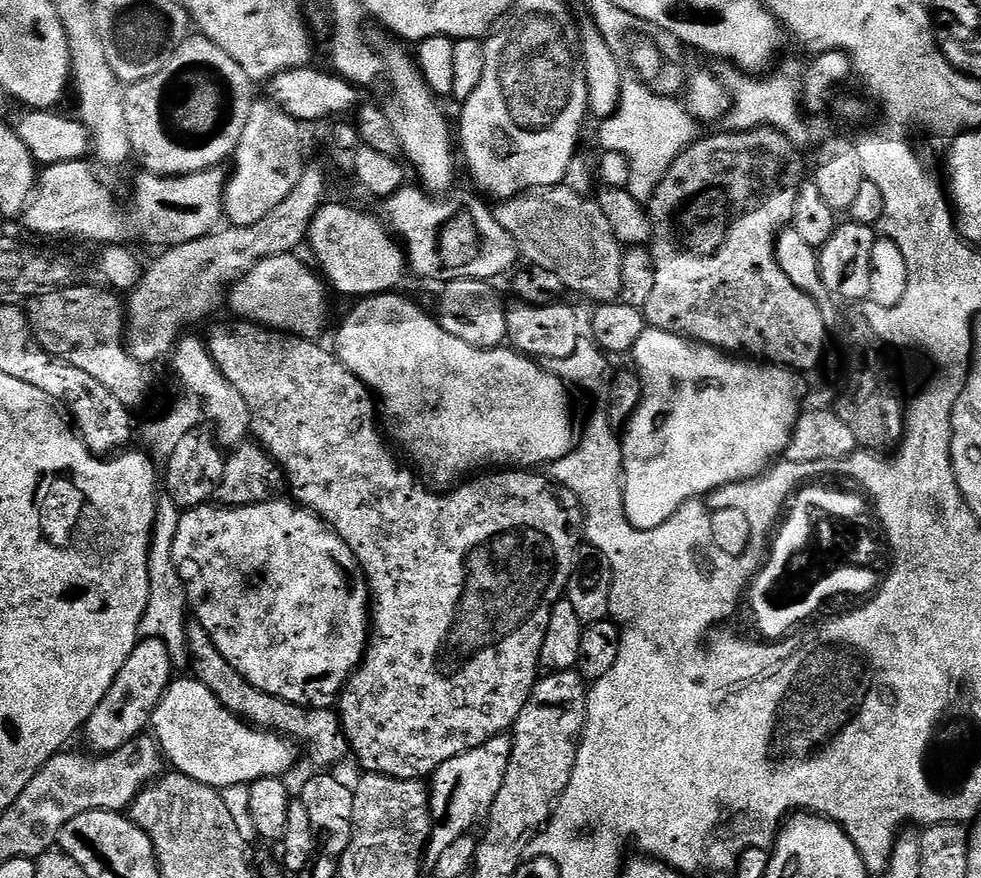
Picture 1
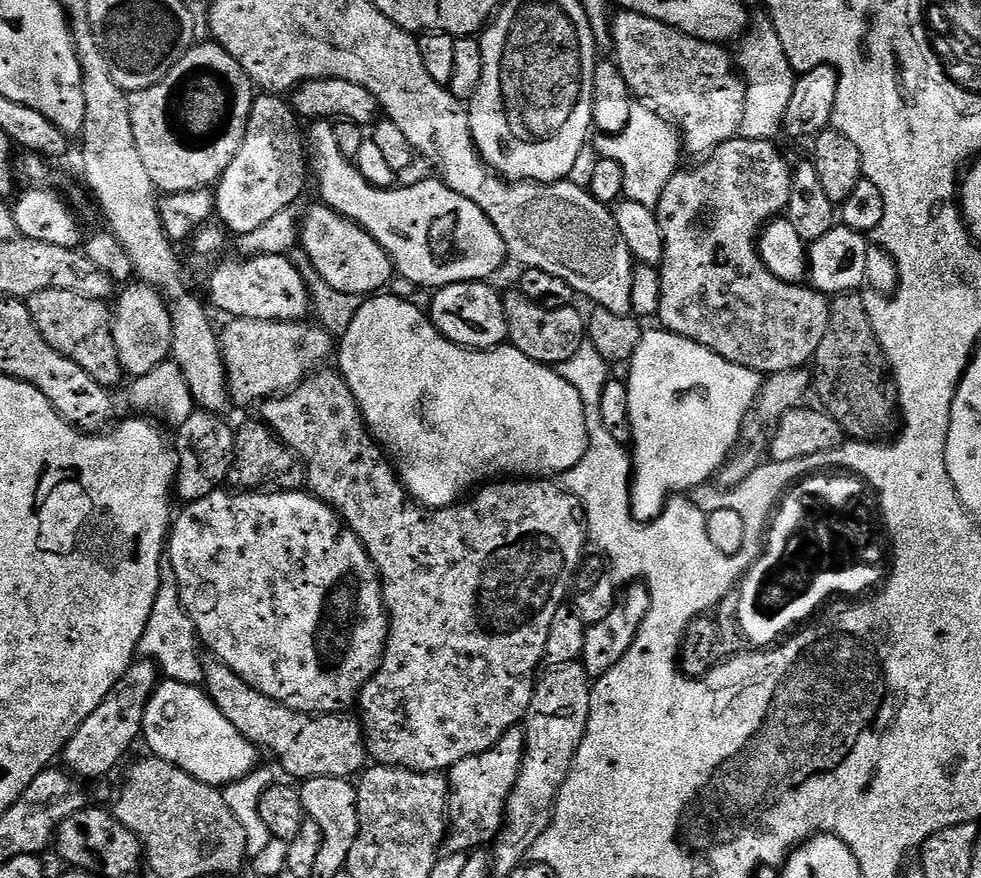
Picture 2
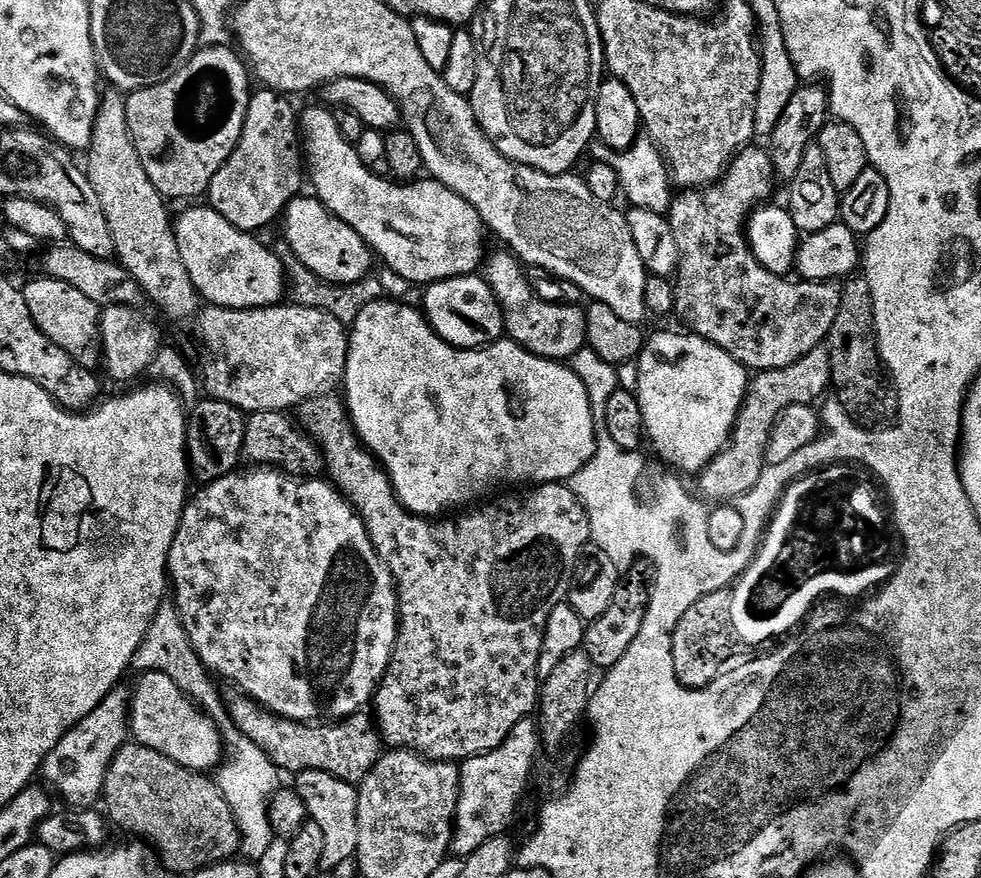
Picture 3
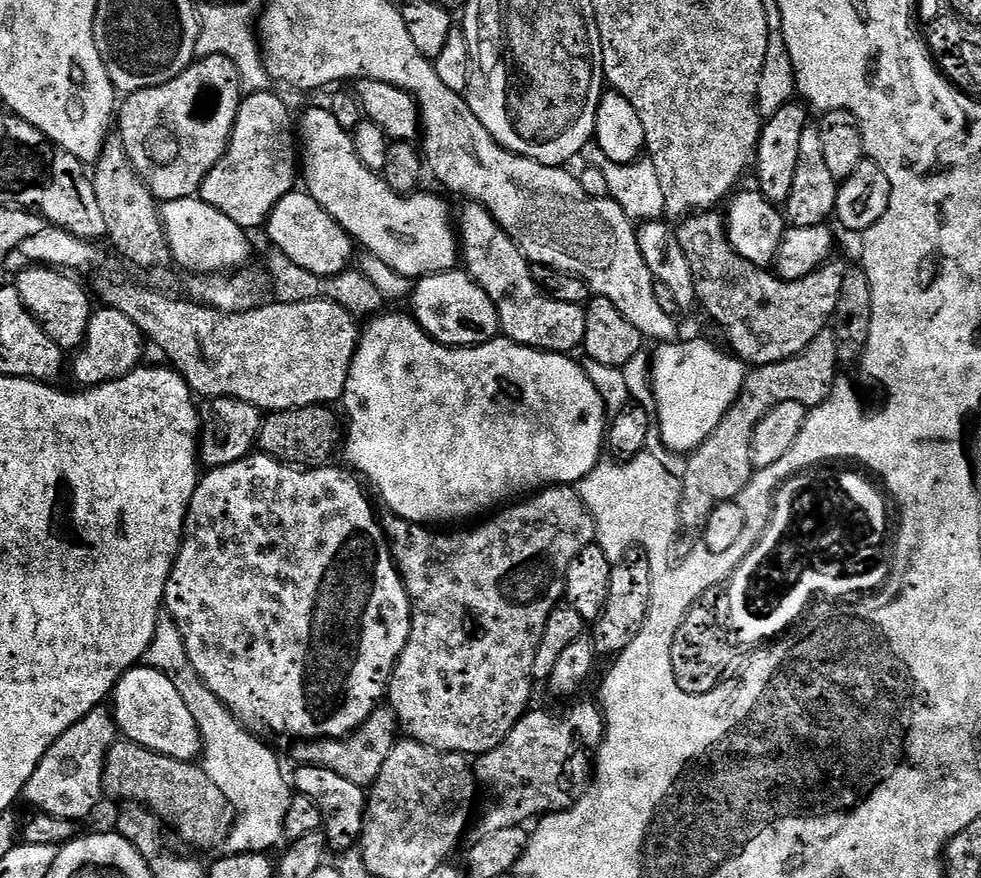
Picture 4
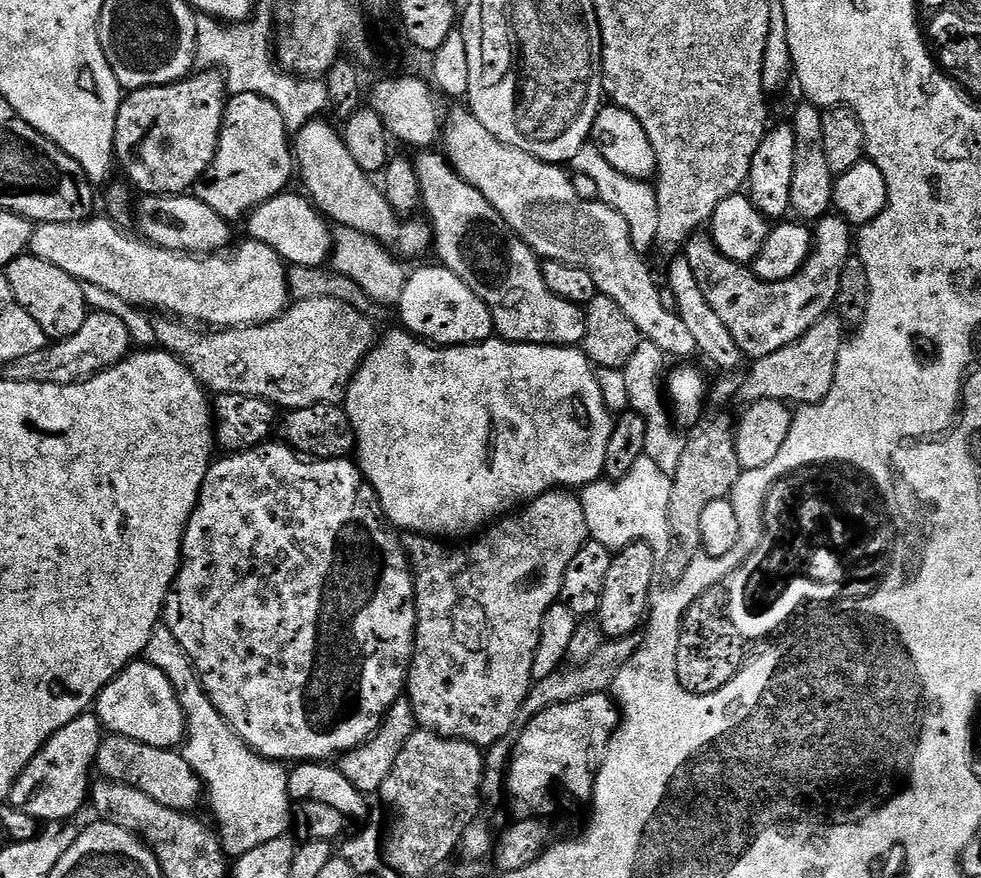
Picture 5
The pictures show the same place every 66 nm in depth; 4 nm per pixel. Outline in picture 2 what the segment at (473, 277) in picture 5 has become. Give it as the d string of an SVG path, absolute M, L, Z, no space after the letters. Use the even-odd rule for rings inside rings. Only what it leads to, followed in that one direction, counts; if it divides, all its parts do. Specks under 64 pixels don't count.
M512 290L504 296L504 309L508 319L508 340L511 347L522 350L526 358L530 358L539 364L559 366L574 354L586 342L586 320L579 316L575 307L543 308L541 304L535 304L530 298L526 298L519 290Z

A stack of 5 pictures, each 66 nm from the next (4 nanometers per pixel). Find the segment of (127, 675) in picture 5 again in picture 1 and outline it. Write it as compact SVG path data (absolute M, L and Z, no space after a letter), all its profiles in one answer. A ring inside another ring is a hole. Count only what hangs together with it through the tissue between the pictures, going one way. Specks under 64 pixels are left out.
M195 678L173 679L152 715L151 731L167 763L183 776L223 790L239 784L250 786L263 776L283 777L296 764L297 745L265 732L224 708L222 702Z

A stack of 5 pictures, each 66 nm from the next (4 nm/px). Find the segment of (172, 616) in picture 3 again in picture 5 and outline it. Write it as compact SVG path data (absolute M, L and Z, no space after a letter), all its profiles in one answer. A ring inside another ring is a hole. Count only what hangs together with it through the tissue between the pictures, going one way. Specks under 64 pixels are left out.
M163 622L150 634L150 642L144 648L143 659L153 664L170 682L174 694L184 711L186 739L182 755L200 776L206 804L216 815L215 827L223 843L224 851L235 858L285 835L294 824L294 801L288 794L288 772L283 763L267 760L242 742L239 734L218 714L214 702L204 693L200 677L192 666L192 659L178 646L178 638L170 634Z

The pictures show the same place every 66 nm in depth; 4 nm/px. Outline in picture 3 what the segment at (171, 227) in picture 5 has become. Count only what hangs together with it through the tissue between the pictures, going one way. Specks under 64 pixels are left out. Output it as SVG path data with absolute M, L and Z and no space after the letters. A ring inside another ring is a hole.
M188 206L184 213L174 220L174 227L176 230L176 241L178 242L178 254L182 254L182 266L186 266L186 274L190 274L190 282L194 282L194 286L200 292L201 301L207 302L214 308L233 308L234 310L246 310L247 308L275 308L285 299L286 296L286 273L285 266L276 257L273 249L267 244L264 245L262 241L251 232L243 232L238 230L238 226L234 226L230 222L226 222L226 218L222 218L222 214L218 214L210 206L203 206L204 208L192 208L196 206Z

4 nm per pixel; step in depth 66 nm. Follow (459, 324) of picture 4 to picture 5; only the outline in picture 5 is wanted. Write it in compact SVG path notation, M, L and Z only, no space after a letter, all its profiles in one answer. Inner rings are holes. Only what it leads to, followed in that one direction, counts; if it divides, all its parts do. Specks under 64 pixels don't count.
M443 266L435 267L420 268L408 276L398 305L399 323L413 336L436 346L481 344L483 340L493 339L492 315L486 302L458 274Z

